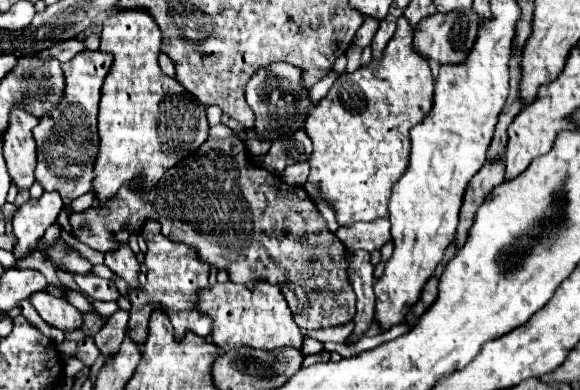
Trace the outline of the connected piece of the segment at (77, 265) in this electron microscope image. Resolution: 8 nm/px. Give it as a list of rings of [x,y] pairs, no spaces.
[[[41,238],[41,240],[37,242],[37,248],[33,248],[33,250],[43,250],[43,252],[47,252],[57,270],[65,270],[65,272],[69,272],[69,274],[81,272],[83,276],[91,274],[91,270],[93,270],[93,264],[91,264],[87,258],[83,258],[75,248],[67,246],[63,238],[57,238],[57,240],[55,240],[53,244],[49,244],[49,246],[47,246],[47,244],[43,242],[43,238]]]

